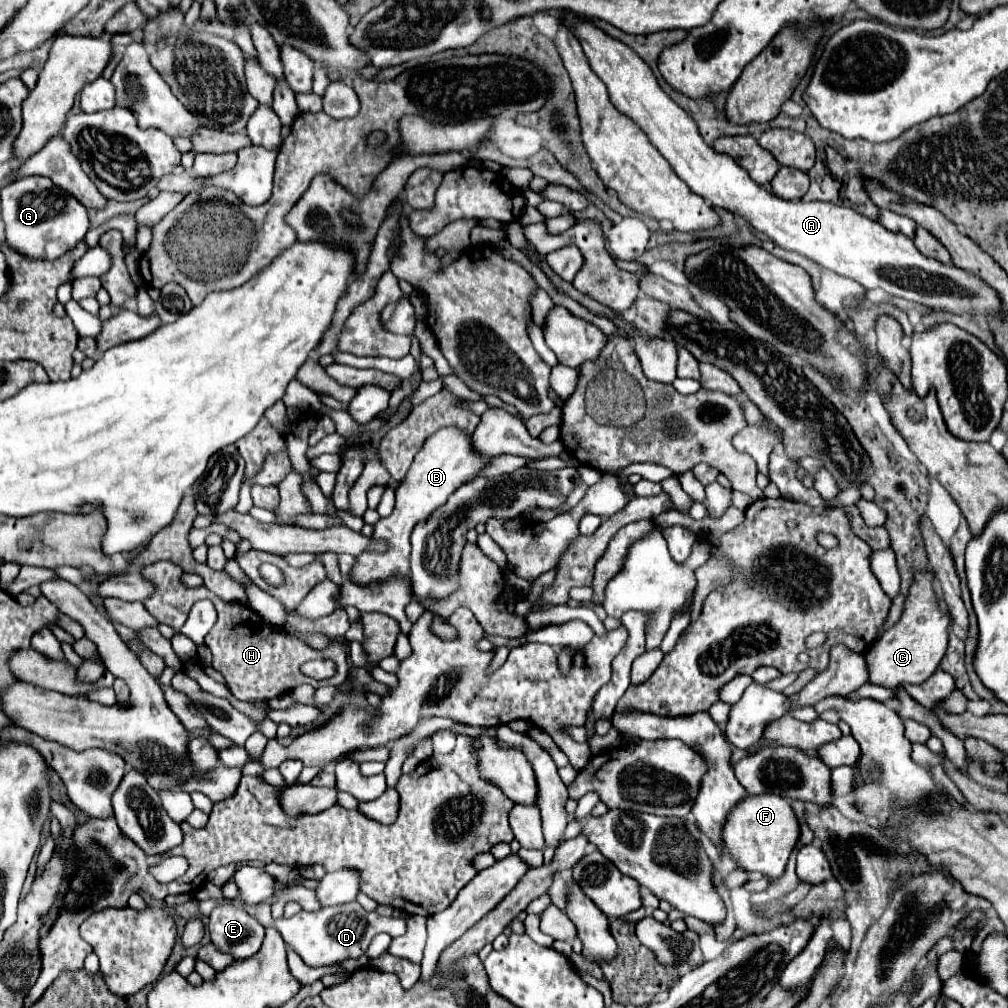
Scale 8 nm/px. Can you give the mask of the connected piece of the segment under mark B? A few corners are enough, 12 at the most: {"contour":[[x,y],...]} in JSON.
{"contour":[[458,426],[428,436],[374,526],[392,548],[360,554],[352,582],[410,578],[410,532],[492,458]]}

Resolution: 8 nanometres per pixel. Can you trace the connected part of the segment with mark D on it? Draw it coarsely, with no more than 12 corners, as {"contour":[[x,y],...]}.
{"contour":[[358,902],[272,920],[308,964],[366,954],[372,938],[406,932]]}

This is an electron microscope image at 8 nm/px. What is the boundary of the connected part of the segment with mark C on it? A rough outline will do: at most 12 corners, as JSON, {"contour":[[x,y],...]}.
{"contour":[[916,574],[902,618],[864,654],[868,682],[922,684],[948,646],[950,616]]}

